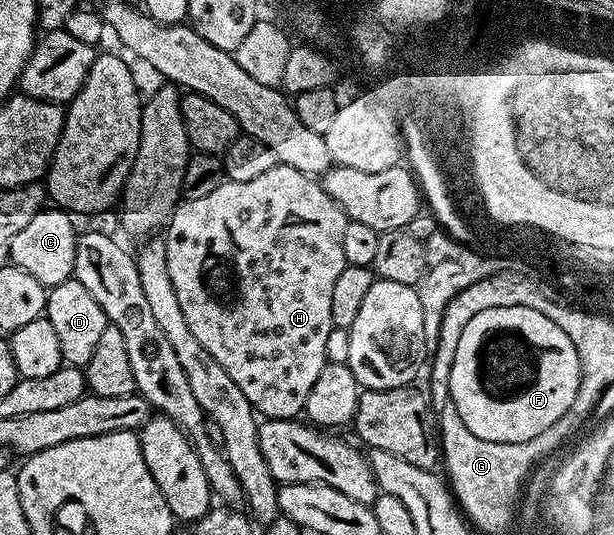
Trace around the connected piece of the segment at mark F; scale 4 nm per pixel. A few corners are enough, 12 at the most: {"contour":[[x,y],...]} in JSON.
{"contour":[[484,309],[449,402],[484,441],[568,413],[582,363],[556,321]]}

